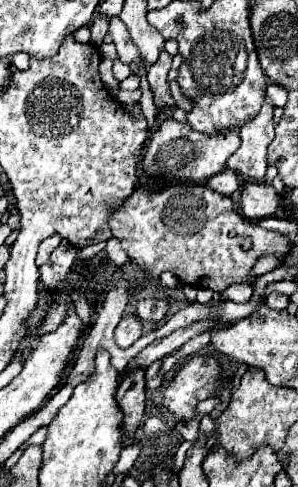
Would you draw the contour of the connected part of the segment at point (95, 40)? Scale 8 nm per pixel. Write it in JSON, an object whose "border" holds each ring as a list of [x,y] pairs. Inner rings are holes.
{"border":[[[96,16],[96,20],[94,20],[90,32],[92,32],[92,40],[90,40],[90,42],[92,42],[94,46],[100,46],[100,44],[102,44],[102,38],[104,38],[106,32],[108,32],[108,22],[106,22],[104,18]]]}

